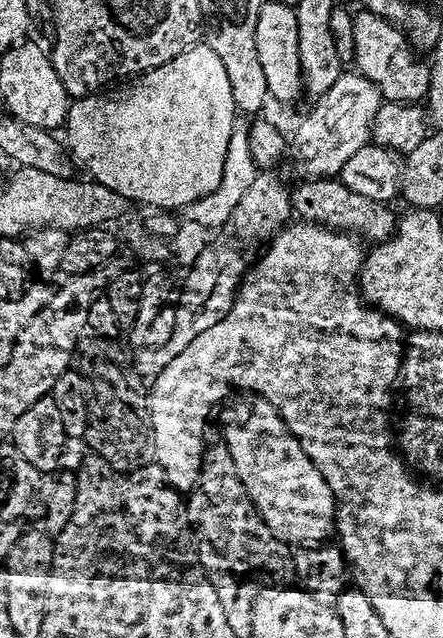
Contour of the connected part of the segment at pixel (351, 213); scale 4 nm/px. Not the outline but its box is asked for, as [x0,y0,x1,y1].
[291,178,397,244]

